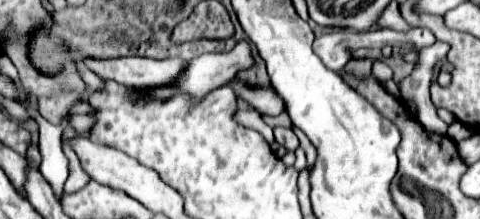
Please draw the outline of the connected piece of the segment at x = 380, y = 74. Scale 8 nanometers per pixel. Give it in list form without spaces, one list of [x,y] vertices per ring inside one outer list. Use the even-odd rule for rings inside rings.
[[[375,60],[372,68],[373,74],[382,82],[393,78],[391,68],[380,60]]]

